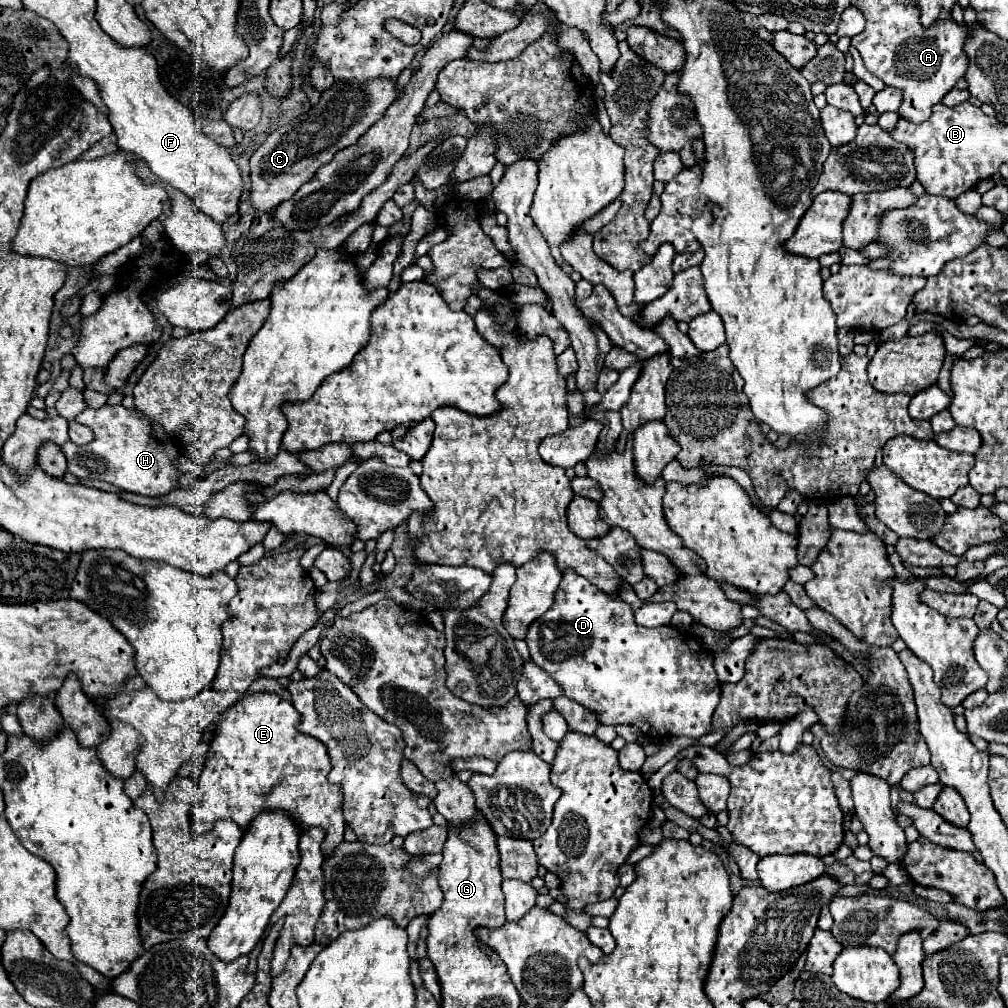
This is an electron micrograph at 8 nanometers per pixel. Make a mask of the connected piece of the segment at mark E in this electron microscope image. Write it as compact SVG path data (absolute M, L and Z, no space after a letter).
M267 692L247 694L243 700L239 700L219 716L217 734L207 752L207 762L201 772L201 778L198 781L190 779L182 783L185 784L183 788L189 788L187 792L181 792L181 800L189 804L189 824L191 816L193 834L203 836L213 830L213 824L217 820L225 818L239 824L241 830L247 830L249 824L257 818L257 814L269 810L285 810L297 822L301 832L315 826L327 830L327 836L323 840L323 856L329 858L333 854L333 850L343 842L343 834L347 830L347 822L341 808L341 786L327 782L327 774L331 772L331 760L325 752L325 746L319 740L313 740L311 736L299 736L299 718L301 716L297 716L297 710L291 702Z

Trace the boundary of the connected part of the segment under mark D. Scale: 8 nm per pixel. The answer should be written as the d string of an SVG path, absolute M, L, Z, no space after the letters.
M565 572L553 606L529 626L527 646L533 662L561 684L563 694L597 714L601 724L631 724L655 740L667 736L701 738L711 732L711 720L721 698L721 686L713 668L713 654L703 650L703 644L689 634L691 632L685 634L671 626L643 628L635 624L633 610L621 598L613 600L583 576Z

